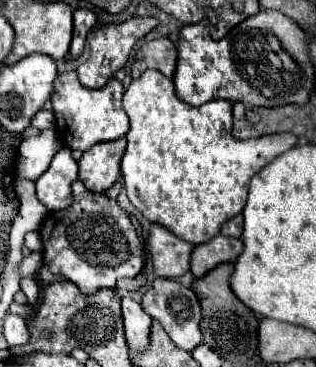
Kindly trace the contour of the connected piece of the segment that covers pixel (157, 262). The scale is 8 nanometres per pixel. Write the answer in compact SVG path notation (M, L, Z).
M152 224L148 232L148 252L152 268L160 278L180 278L190 270L192 244L180 240L160 224Z

